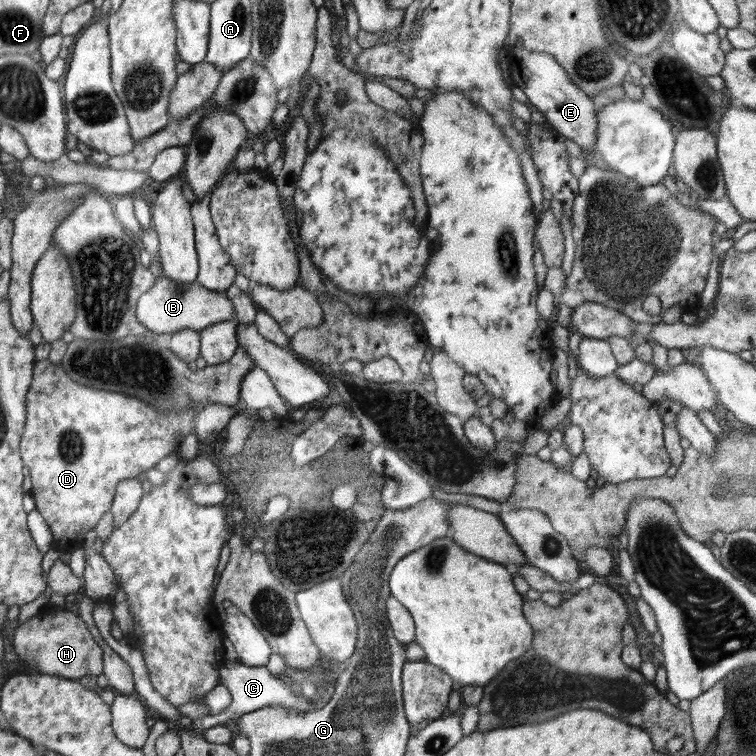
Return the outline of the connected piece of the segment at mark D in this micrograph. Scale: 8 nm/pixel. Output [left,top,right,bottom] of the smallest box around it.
[20,359,236,557]

